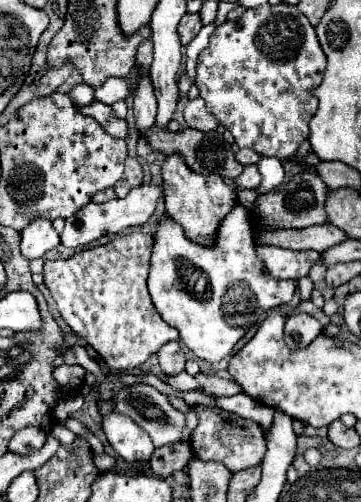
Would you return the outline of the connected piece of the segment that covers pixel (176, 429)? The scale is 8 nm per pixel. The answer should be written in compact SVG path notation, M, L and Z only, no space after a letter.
M146 384L126 386L118 394L114 394L114 400L116 400L116 410L128 412L128 416L132 416L134 422L140 424L150 434L150 438L156 446L164 446L164 444L172 444L172 442L182 440L182 432L184 432L184 426L186 426L186 414L176 410L166 400L166 396L162 392L158 392L156 388L150 388Z

